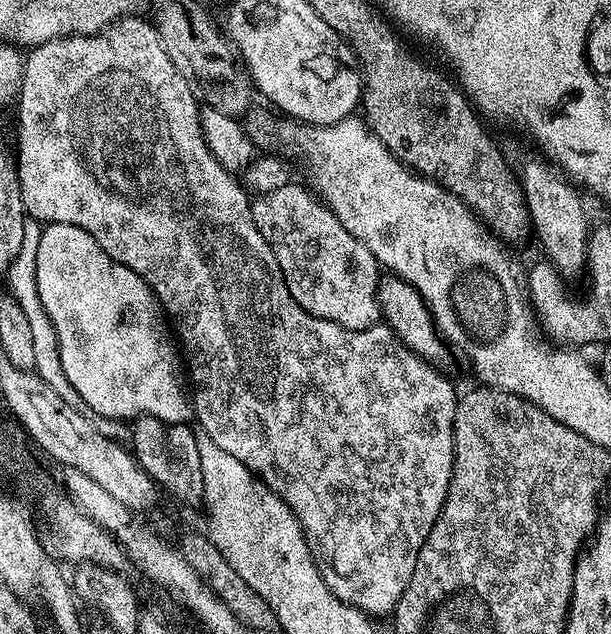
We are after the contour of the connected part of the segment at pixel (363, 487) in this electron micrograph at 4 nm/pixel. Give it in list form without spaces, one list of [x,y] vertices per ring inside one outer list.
[[[139,17],[118,19],[116,23],[112,23],[106,31],[98,35],[67,35],[64,39],[54,39],[48,43],[42,43],[41,46],[32,47],[26,52],[23,64],[23,79],[17,86],[17,104],[19,103],[19,159],[17,155],[17,170],[19,172],[19,188],[21,189],[21,197],[23,198],[23,210],[28,216],[39,220],[43,225],[64,223],[65,225],[77,225],[77,229],[85,229],[85,233],[89,233],[89,237],[93,237],[93,241],[97,241],[97,245],[101,245],[101,249],[105,249],[105,253],[109,253],[109,257],[113,257],[121,265],[133,269],[133,273],[137,273],[145,280],[159,299],[159,304],[163,306],[170,326],[173,328],[174,334],[181,344],[181,351],[185,356],[185,367],[189,372],[189,383],[193,388],[193,415],[196,420],[199,418],[199,423],[203,426],[201,428],[202,434],[207,435],[213,441],[217,441],[217,445],[221,445],[221,449],[225,449],[225,453],[233,453],[233,457],[237,457],[237,461],[241,461],[241,465],[249,468],[267,486],[268,491],[275,493],[295,514],[303,530],[303,535],[307,538],[311,556],[315,559],[315,564],[325,581],[325,585],[329,585],[331,592],[341,602],[353,605],[357,609],[364,611],[366,615],[372,617],[390,616],[394,612],[397,601],[401,601],[401,593],[405,593],[405,589],[413,577],[413,569],[417,565],[417,557],[419,556],[421,545],[429,537],[429,533],[437,521],[437,517],[445,505],[445,497],[449,493],[449,481],[451,480],[451,470],[453,469],[453,461],[455,460],[453,429],[455,428],[457,390],[455,391],[454,385],[443,376],[443,373],[432,367],[430,363],[423,362],[418,355],[414,355],[395,336],[395,332],[390,327],[386,325],[374,325],[365,328],[363,331],[354,331],[340,324],[335,324],[333,321],[310,315],[309,312],[306,312],[293,299],[283,280],[281,267],[277,263],[277,258],[273,255],[273,249],[266,243],[254,224],[253,217],[251,216],[252,200],[249,198],[248,192],[236,179],[236,176],[228,171],[226,167],[223,167],[221,161],[217,161],[217,157],[213,157],[213,153],[205,141],[203,130],[199,124],[201,104],[196,99],[194,93],[191,92],[190,83],[188,83],[185,77],[181,77],[181,73],[177,73],[177,65],[173,65],[173,61],[169,61],[169,53],[165,53],[165,45],[161,45],[161,37],[157,33],[154,22],[147,20],[146,23],[143,19],[135,18]]]

